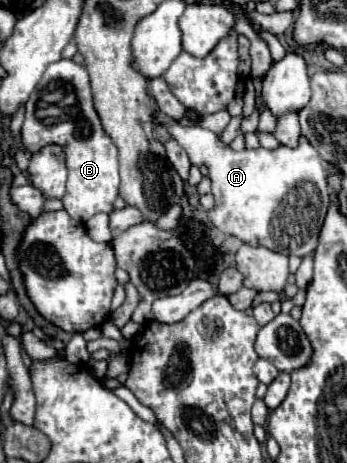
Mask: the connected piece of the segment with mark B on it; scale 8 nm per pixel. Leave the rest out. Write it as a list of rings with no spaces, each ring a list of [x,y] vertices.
[[[60,59],[44,71],[34,93],[26,101],[22,143],[32,153],[46,143],[60,143],[66,149],[68,183],[62,203],[70,217],[76,221],[88,221],[98,211],[114,211],[114,199],[118,197],[120,183],[118,149],[102,129],[92,105],[92,89],[84,65],[78,65],[72,59]]]

